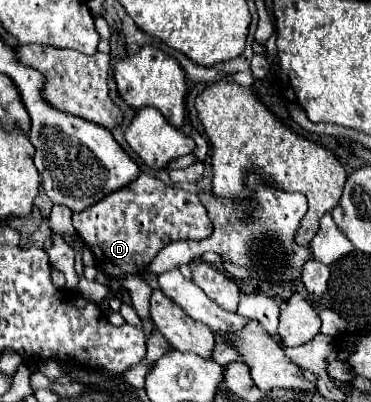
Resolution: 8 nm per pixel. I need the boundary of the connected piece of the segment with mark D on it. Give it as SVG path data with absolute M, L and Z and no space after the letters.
M140 173L132 185L110 193L96 205L72 215L78 237L94 251L96 265L112 277L140 275L156 253L180 239L206 239L212 235L212 223L198 195L170 187L154 175Z

